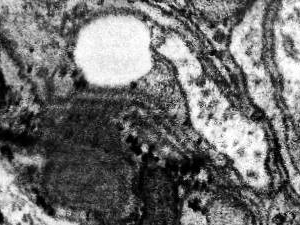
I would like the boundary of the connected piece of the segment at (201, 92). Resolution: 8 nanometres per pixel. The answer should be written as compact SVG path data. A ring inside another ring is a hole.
M166 30L162 44L156 46L154 52L174 66L176 82L182 88L188 104L188 124L192 126L192 130L200 134L214 150L224 154L230 160L230 166L238 172L244 186L256 192L264 200L264 204L270 206L272 176L266 166L270 148L262 120L248 118L246 114L242 114L240 108L230 102L230 98L220 90L220 84L204 72L200 56L190 48L190 44L186 44L186 40L178 32Z

